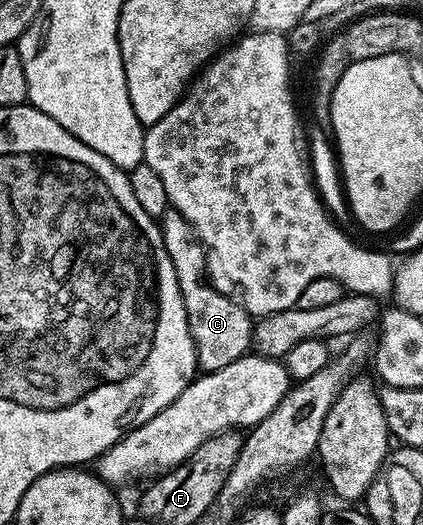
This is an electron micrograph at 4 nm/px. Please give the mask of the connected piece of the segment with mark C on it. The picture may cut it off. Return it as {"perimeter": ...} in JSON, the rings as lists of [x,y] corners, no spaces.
{"perimeter":[[[169,207],[164,216],[159,218],[158,224],[166,255],[170,255],[174,263],[174,275],[178,275],[178,287],[182,291],[182,303],[188,316],[188,330],[196,348],[196,364],[205,373],[222,371],[222,367],[234,363],[234,359],[245,356],[253,348],[254,318],[239,300],[231,301],[226,294],[208,285],[204,278],[204,244],[180,212]]]}

